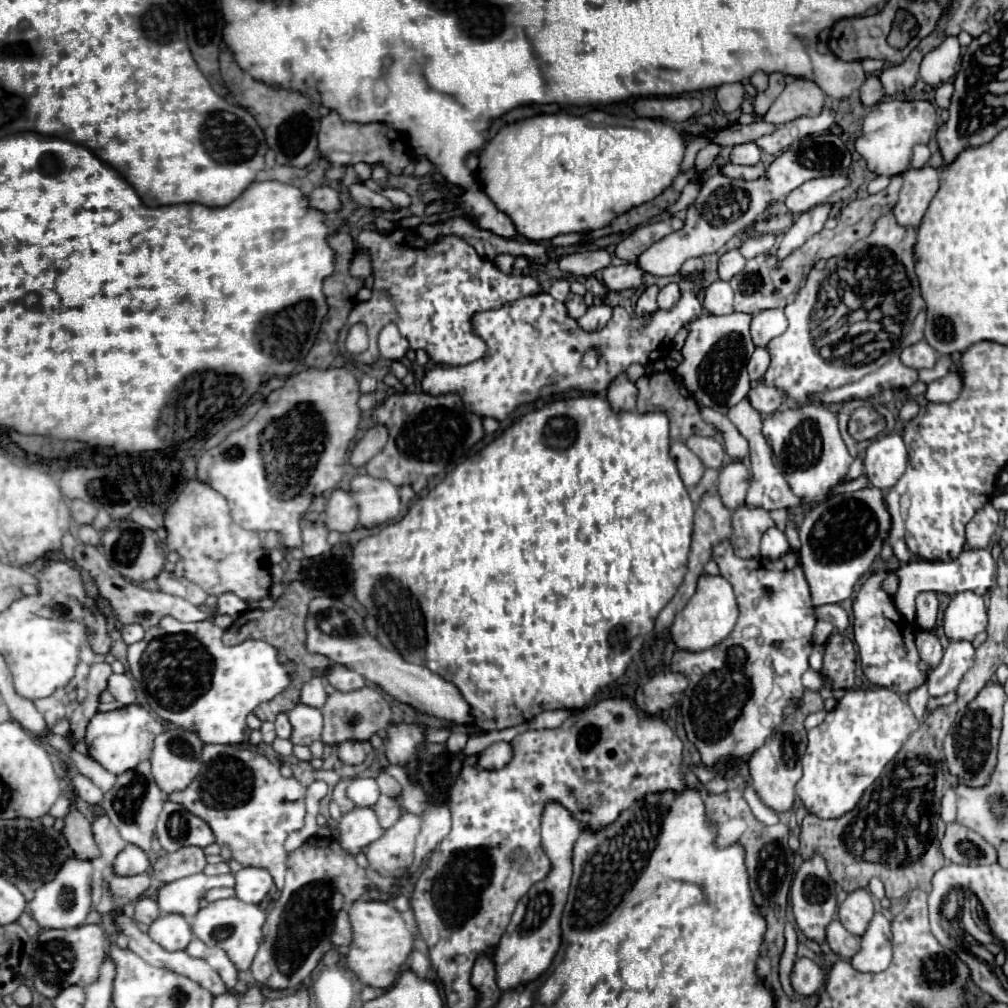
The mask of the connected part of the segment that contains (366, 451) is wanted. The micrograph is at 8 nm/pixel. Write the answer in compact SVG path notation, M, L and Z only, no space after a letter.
M373 425L353 447L351 451L351 465L361 467L365 465L373 455L377 455L387 443L387 429L383 425Z

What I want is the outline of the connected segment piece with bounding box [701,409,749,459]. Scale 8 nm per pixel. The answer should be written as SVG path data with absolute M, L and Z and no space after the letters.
M701 409L701 417L715 425L715 429L721 433L721 439L725 443L725 451L733 457L733 459L743 459L749 453L749 445L747 439L743 439L743 435L737 431L737 427L723 417L721 413L717 413L715 409Z

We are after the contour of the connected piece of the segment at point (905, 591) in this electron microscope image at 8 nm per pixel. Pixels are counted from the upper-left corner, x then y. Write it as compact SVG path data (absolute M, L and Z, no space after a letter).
M965 549L955 561L943 563L943 561L911 561L907 565L901 565L897 571L899 577L899 589L895 593L895 607L899 607L899 613L913 623L915 617L915 597L921 591L935 591L945 595L957 595L963 591L973 591L977 595L985 595L991 591L991 587L997 581L997 563L991 557L989 549Z

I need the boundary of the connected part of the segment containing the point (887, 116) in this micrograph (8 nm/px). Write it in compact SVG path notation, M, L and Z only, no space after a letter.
M883 101L863 121L863 133L855 147L877 175L899 175L911 169L913 145L927 143L937 127L937 113L929 101Z

